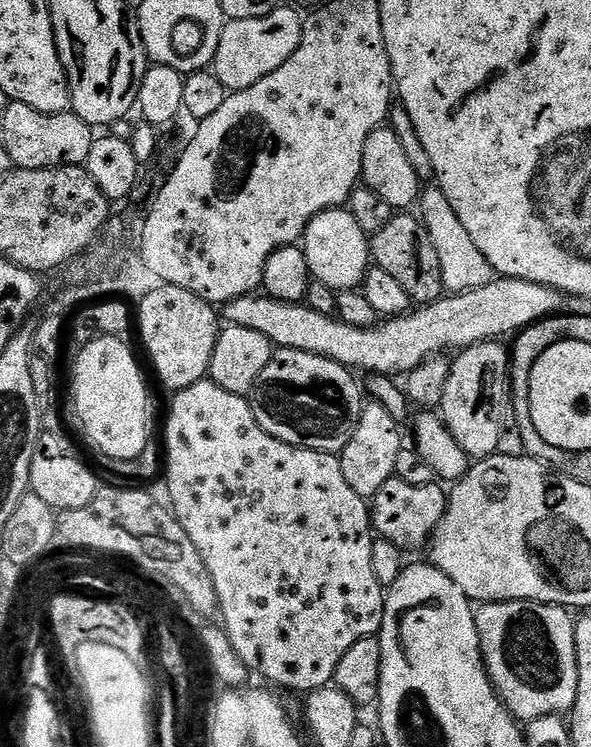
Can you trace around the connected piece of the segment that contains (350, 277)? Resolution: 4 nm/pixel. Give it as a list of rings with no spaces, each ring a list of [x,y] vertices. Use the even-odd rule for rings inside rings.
[[[347,207],[331,208],[318,214],[306,226],[302,237],[308,268],[313,280],[326,282],[339,294],[359,289],[370,267],[370,236],[354,222],[354,214]]]

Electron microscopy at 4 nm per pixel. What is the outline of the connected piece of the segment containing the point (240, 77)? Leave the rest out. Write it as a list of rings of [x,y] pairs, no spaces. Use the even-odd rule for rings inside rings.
[[[281,6],[262,18],[242,18],[228,20],[218,42],[218,50],[210,68],[215,72],[218,82],[228,88],[229,93],[241,92],[254,82],[262,82],[266,74],[274,74],[282,62],[286,62],[298,50],[304,20],[292,8]]]

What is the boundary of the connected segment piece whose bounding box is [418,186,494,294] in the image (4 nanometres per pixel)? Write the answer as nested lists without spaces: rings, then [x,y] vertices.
[[[438,186],[425,187],[420,193],[418,201],[419,219],[424,229],[430,234],[430,242],[434,242],[434,250],[438,250],[438,262],[442,266],[442,282],[449,293],[469,292],[478,290],[494,279],[494,273],[490,262],[486,262],[482,250],[474,246],[474,238],[466,234],[466,226],[458,222],[458,214],[446,202],[446,194]]]

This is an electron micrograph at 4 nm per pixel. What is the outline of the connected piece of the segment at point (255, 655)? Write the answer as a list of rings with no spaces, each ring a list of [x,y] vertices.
[[[211,378],[200,380],[194,386],[175,393],[171,399],[172,409],[168,412],[168,448],[166,444],[167,499],[176,514],[176,521],[182,526],[182,530],[186,530],[186,534],[190,534],[194,550],[202,554],[202,562],[206,562],[206,570],[210,570],[210,578],[214,578],[214,590],[220,603],[218,616],[234,650],[238,650],[238,658],[242,658],[244,665],[253,673],[261,672],[270,683],[277,684],[280,688],[289,688],[292,692],[307,694],[329,687],[335,681],[342,654],[346,654],[346,650],[350,650],[354,642],[367,636],[376,636],[384,617],[386,590],[380,585],[378,578],[374,578],[374,566],[370,562],[374,529],[369,501],[354,494],[354,490],[347,484],[342,474],[339,455],[290,446],[266,434],[254,418],[251,403],[238,394],[230,394],[230,390],[222,390],[222,386],[215,384]]]

